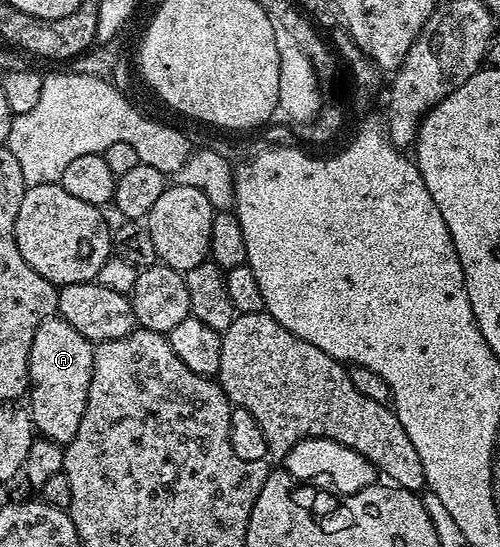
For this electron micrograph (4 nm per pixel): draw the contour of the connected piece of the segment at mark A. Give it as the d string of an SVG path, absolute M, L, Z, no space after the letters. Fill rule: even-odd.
M53 316L38 324L38 332L34 332L34 344L30 344L30 389L26 394L26 402L32 405L32 425L41 439L61 444L74 440L74 432L78 432L78 424L82 424L82 416L86 412L93 349L93 343L88 342L82 332L70 328L70 324L66 324L62 317Z

